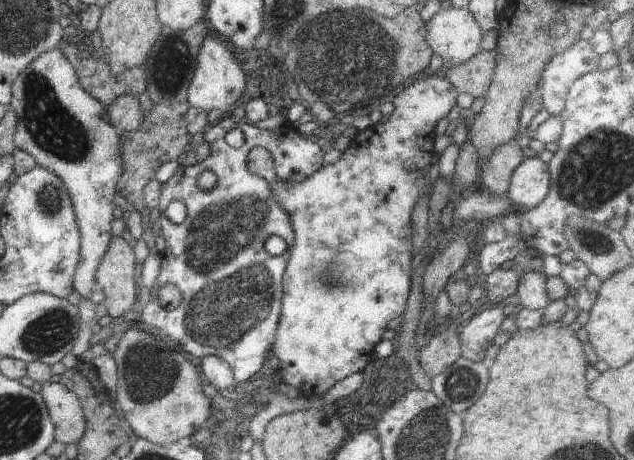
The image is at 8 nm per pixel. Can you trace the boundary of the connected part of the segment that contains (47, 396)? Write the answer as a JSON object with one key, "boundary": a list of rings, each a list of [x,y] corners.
{"boundary":[[[45,382],[40,391],[55,428],[55,442],[77,444],[85,434],[85,414],[77,396],[60,383]]]}

